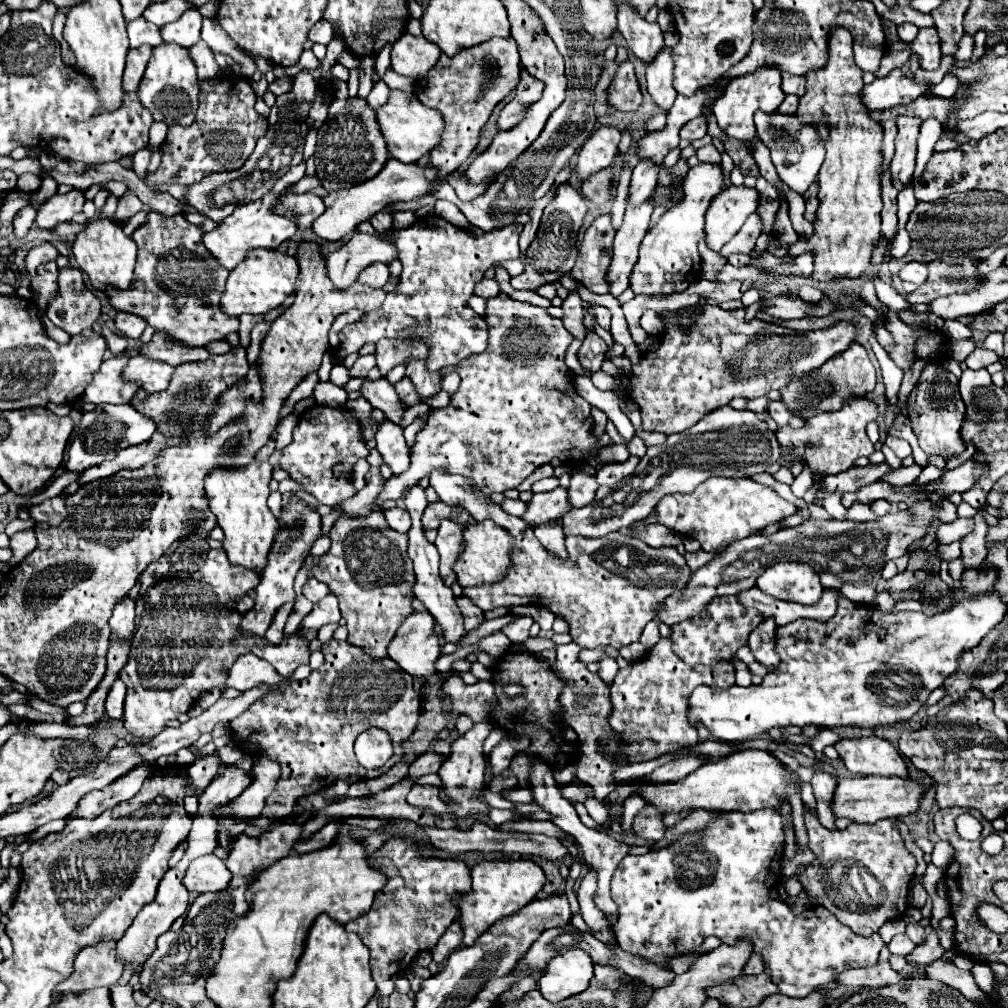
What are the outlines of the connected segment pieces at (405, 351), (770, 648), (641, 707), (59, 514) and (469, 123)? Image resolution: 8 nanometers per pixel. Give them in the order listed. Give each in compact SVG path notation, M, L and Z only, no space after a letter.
M383 338L377 342L377 368L381 370L383 378L391 368L397 364L407 364L411 358L427 358L427 344L423 340L413 338Z
M765 620L749 634L749 648L753 650L755 658L765 666L779 664L777 646L777 625L774 620Z
M661 638L643 660L631 662L627 668L621 668L613 680L611 686L611 702L613 702L613 712L611 712L611 728L621 734L621 740L627 744L627 760L629 762L645 762L645 760L655 760L667 752L675 752L681 746L697 744L697 730L689 724L687 714L689 714L689 696L697 686L709 686L713 690L727 690L729 686L735 684L735 668L729 660L715 662L711 666L687 666L675 652L673 652L673 640L671 638Z
M69 494L47 498L45 502L31 508L31 518L37 522L47 522L51 526L59 526L67 518L67 500Z
M513 38L487 40L475 48L467 48L453 58L441 54L437 64L427 76L415 84L415 96L421 104L437 108L445 120L445 132L441 144L431 152L427 164L439 164L443 176L449 176L455 168L469 160L471 150L477 146L479 130L491 116L493 108L519 84L521 56Z

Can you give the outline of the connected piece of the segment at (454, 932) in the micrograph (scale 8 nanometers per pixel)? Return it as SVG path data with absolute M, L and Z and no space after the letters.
M455 920L455 922L447 928L447 932L439 938L437 946L431 950L433 960L435 960L437 964L443 964L443 962L447 960L447 956L461 946L461 942L463 942L463 930L461 930L459 920Z

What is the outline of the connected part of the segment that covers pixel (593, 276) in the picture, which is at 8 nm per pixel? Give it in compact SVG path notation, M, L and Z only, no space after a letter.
M601 214L585 230L575 268L571 270L571 278L581 280L583 286L595 294L607 294L611 288L607 268L613 258L613 238L615 230L611 214Z

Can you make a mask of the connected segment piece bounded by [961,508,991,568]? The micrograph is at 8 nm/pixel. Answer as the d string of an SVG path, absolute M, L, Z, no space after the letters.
M979 508L979 512L973 516L973 520L975 520L973 532L969 536L965 536L963 542L961 542L961 554L963 554L965 568L979 566L985 560L985 556L987 556L985 538L987 538L987 532L989 532L991 526L987 524L985 514L987 514L987 510Z

